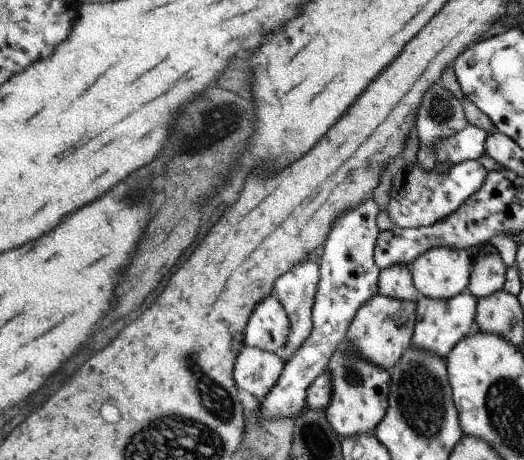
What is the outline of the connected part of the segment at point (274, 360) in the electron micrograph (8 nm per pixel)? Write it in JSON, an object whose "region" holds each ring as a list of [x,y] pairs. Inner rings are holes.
{"region":[[[245,346],[237,357],[233,378],[237,387],[250,392],[261,401],[277,383],[285,362],[277,352],[266,352],[260,348]]]}

